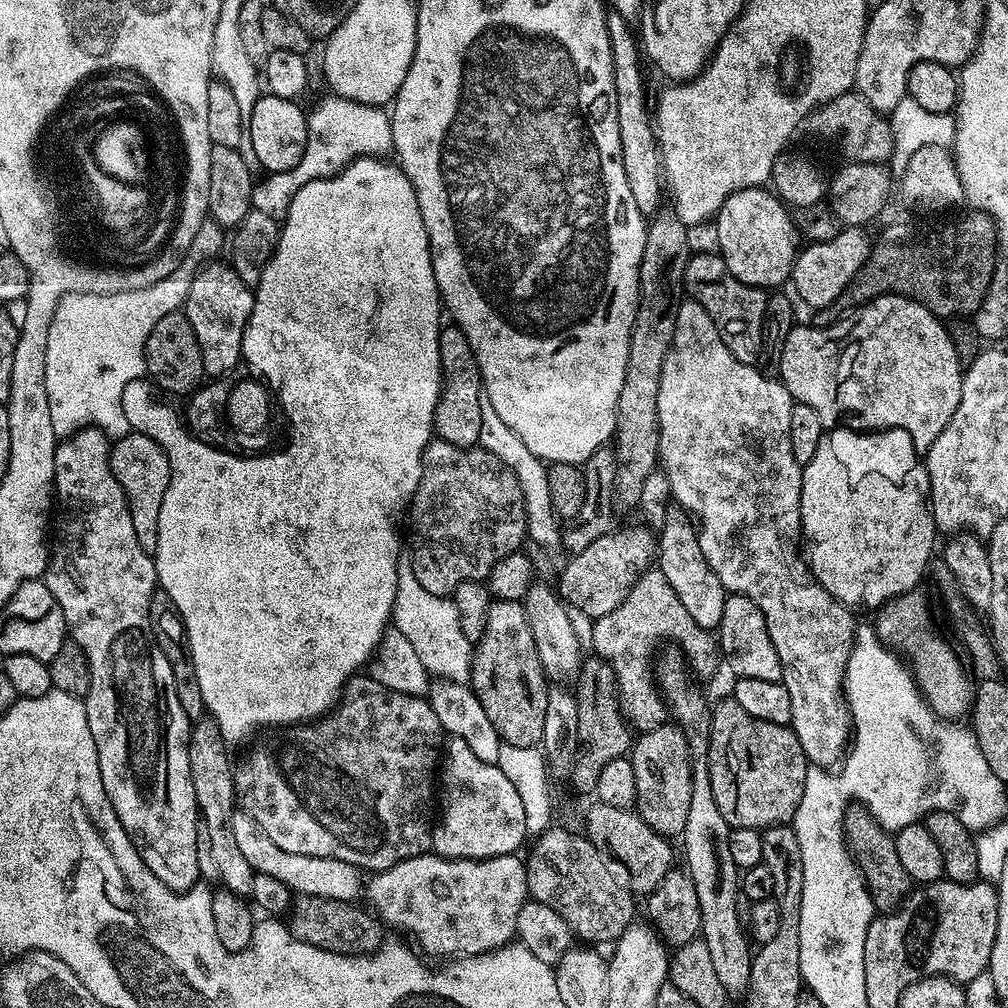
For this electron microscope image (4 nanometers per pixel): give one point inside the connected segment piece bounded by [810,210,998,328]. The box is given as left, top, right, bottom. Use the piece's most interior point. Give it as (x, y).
(949, 269)

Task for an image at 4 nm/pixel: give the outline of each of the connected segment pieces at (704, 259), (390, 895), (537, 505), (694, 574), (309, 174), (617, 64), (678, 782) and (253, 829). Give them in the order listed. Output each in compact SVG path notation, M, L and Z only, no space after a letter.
M715 251L700 252L697 256L696 253L689 255L688 265L684 268L683 281L687 295L691 299L697 300L706 310L706 314L710 314L710 318L714 322L722 342L726 342L730 354L734 354L734 358L738 358L738 362L755 365L760 359L760 351L764 348L766 317L770 311L770 300L768 304L767 298L764 297L767 296L765 289L743 284L741 280L734 278L734 274L730 274L726 262Z
M435 854L411 856L367 881L367 907L389 929L409 932L420 943L421 953L463 958L493 952L516 936L518 910L529 899L528 870L518 857L447 860Z
M482 395L482 434L479 447L494 454L494 458L502 461L514 474L514 478L518 478L518 486L522 486L522 498L526 506L527 539L533 540L540 548L552 548L555 544L557 547L558 528L556 532L556 524L558 525L558 517L550 506L548 470L545 461L530 454L530 450L526 450L522 438L518 438L518 434L514 434L514 430L510 430L506 426L506 422L502 422L502 418L498 418L498 414L494 414L494 406L490 406L490 398L485 395Z
M675 502L669 504L666 526L662 526L658 533L658 567L662 574L666 574L666 582L674 586L674 594L678 594L678 599L682 601L682 606L686 606L690 618L694 618L700 628L719 629L726 595L724 587L718 574L710 570L706 554L702 554L700 533L693 517Z
M328 94L328 97L307 117L308 147L304 150L304 159L298 162L298 166L285 172L265 175L265 180L257 179L252 185L252 198L258 202L258 211L270 214L270 218L277 221L288 213L294 194L298 194L298 190L302 190L306 182L334 176L362 156L377 157L379 154L393 151L392 117L383 107Z
M609 11L606 15L606 26L610 38L610 54L614 66L614 90L616 91L616 109L618 110L618 134L622 138L622 166L626 170L626 183L630 185L630 194L634 194L634 206L645 218L657 215L662 196L662 169L660 167L660 145L656 143L656 130L654 116L650 111L650 100L644 93L644 72L640 69L642 61L642 48L638 43L638 36L630 29L629 21L623 20L617 12Z
M674 722L641 733L630 750L634 766L635 809L656 833L665 838L681 835L690 812L692 750L683 727Z
M242 810L233 811L232 829L234 830L234 842L238 842L238 850L250 862L253 873L270 878L278 878L294 894L300 896L317 896L318 898L330 898L331 900L355 901L356 894L361 893L362 880L358 877L357 869L352 865L335 860L334 858L314 858L306 854L290 854L282 850L282 846L274 846L270 838L266 838L263 830L256 825L254 818Z

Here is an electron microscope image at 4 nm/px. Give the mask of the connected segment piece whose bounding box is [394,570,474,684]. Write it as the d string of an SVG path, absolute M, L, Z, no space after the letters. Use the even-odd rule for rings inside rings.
M407 571L398 574L398 591L394 609L394 626L410 641L429 675L455 684L468 684L472 674L474 646L458 626L458 610L451 599L435 596L426 590Z

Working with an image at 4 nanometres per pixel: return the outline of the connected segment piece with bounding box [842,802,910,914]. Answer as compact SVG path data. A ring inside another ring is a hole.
M859 802L849 803L845 807L842 830L848 852L867 886L873 909L883 914L897 907L909 891L910 881L898 859L893 833L882 827L869 809Z

